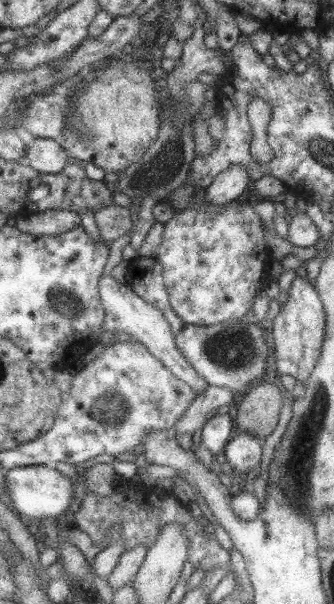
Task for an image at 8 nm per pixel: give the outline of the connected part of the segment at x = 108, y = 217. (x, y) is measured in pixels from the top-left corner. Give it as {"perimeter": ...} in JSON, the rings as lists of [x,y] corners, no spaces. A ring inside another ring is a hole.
{"perimeter":[[[111,205],[94,213],[96,234],[103,240],[116,240],[131,230],[132,220],[128,208]]]}

